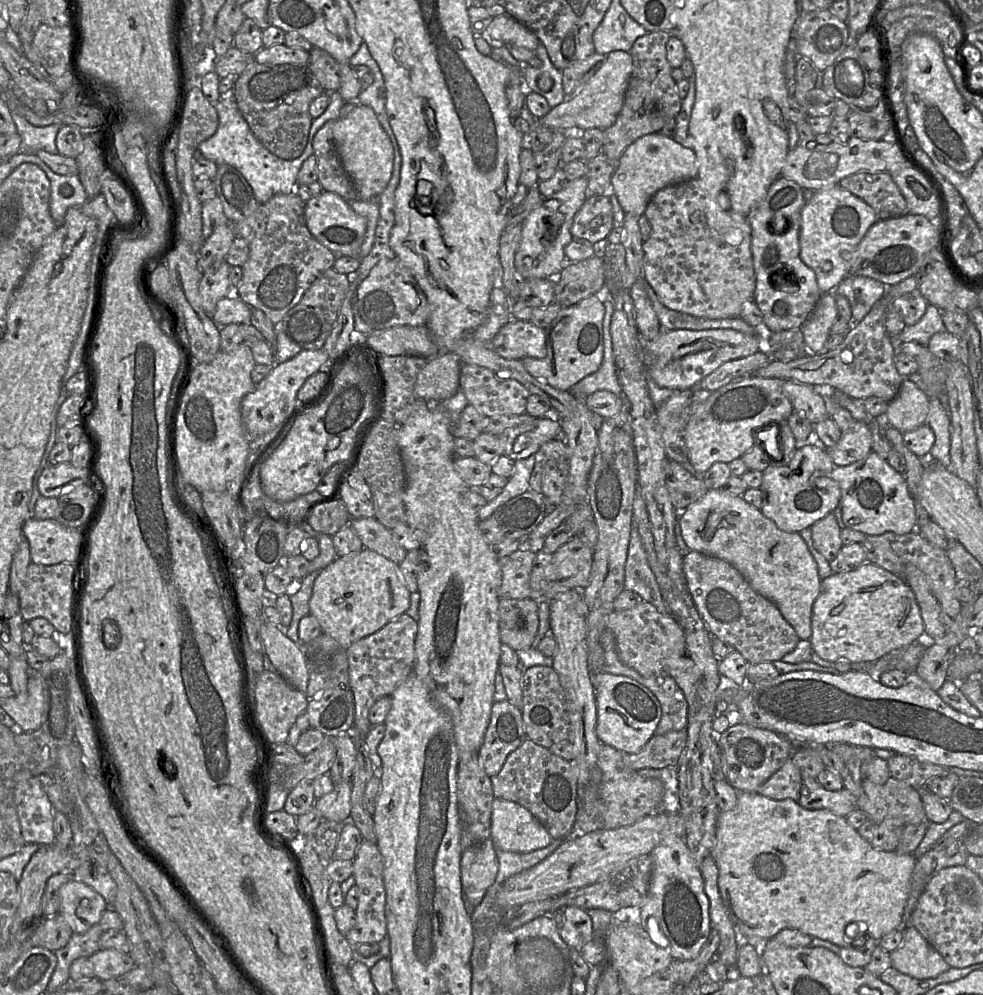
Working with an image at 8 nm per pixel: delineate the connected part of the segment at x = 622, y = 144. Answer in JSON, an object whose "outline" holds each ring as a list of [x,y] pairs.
{"outline":[[[651,31],[637,38],[629,53],[633,61],[633,71],[624,95],[624,103],[615,123],[603,130],[604,139],[601,152],[617,166],[624,151],[642,136],[659,133],[665,122],[675,118],[681,109],[682,99],[676,91],[672,78],[672,67],[666,57],[666,44],[670,38],[668,31]]]}

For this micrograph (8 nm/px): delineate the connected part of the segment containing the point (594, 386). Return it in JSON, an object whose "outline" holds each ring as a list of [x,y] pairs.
{"outline":[[[611,300],[603,302],[605,314],[603,319],[603,359],[598,370],[576,383],[570,393],[576,398],[585,398],[586,396],[599,391],[606,390],[617,396],[621,395],[621,387],[616,375],[613,361],[613,345],[610,330],[611,317],[613,313],[613,304]]]}

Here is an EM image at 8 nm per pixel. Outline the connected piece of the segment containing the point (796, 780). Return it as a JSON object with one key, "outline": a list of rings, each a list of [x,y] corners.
{"outline":[[[788,758],[779,770],[757,788],[755,793],[774,800],[789,798],[797,801],[801,785],[801,773],[792,758]]]}

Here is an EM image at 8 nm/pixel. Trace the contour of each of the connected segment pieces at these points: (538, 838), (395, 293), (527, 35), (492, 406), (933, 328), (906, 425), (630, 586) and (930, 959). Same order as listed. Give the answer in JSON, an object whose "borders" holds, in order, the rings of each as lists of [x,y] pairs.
{"borders":[[[[500,798],[493,800],[490,839],[495,848],[517,853],[545,848],[553,840],[529,810]]],[[[398,257],[381,259],[356,289],[361,319],[373,330],[425,325],[430,316],[427,297],[409,267]]],[[[506,13],[494,17],[482,35],[492,47],[513,44],[535,51],[540,44],[539,38],[532,30]]],[[[461,364],[460,389],[482,415],[516,416],[526,412],[530,393],[518,381],[500,378],[487,368]]],[[[928,304],[922,318],[914,325],[906,325],[893,342],[917,342],[927,346],[934,334],[946,331],[941,312],[935,305]]],[[[903,379],[895,398],[886,412],[877,417],[905,433],[927,423],[930,397],[908,379]]],[[[633,522],[625,562],[624,589],[639,594],[643,601],[655,606],[659,613],[667,614],[667,607],[656,577],[649,567],[637,525]]],[[[912,925],[905,928],[902,943],[890,957],[893,968],[916,979],[934,978],[951,968]]]]}

